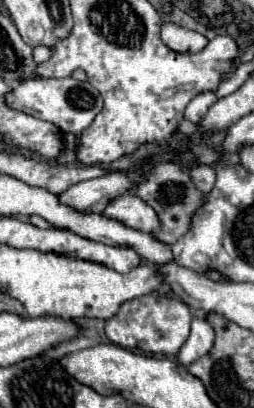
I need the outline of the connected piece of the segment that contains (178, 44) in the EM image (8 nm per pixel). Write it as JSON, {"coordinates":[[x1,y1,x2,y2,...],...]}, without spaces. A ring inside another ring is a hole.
{"coordinates":[[164,23,160,37,172,51,178,51,178,53,198,53,208,43,204,35,190,31,186,27,180,27,176,23]]}

